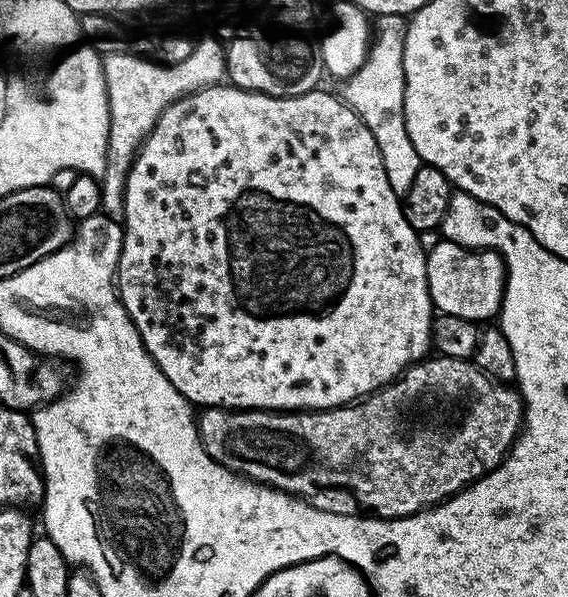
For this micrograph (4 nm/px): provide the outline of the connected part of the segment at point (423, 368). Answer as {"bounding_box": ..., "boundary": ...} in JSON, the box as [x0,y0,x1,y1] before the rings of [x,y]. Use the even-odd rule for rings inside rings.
{"bounding_box":[197,355,523,517],"boundary":[[[431,355],[421,361],[416,361],[414,365],[411,365],[405,370],[401,376],[395,378],[394,381],[389,382],[388,385],[383,385],[376,391],[376,393],[370,393],[368,397],[364,397],[352,404],[342,405],[340,409],[316,409],[314,411],[268,411],[266,409],[208,409],[204,408],[202,412],[198,414],[197,424],[199,426],[199,441],[203,445],[204,451],[208,453],[212,459],[216,461],[218,465],[223,465],[227,469],[230,469],[233,473],[238,473],[252,481],[258,481],[261,485],[268,485],[270,489],[280,489],[282,493],[289,493],[292,495],[298,495],[304,499],[310,498],[312,495],[311,489],[348,489],[349,492],[355,496],[355,501],[359,505],[364,505],[364,510],[370,511],[376,517],[408,517],[414,513],[419,513],[423,509],[430,509],[433,505],[438,505],[440,501],[446,501],[447,498],[459,493],[461,490],[467,488],[468,485],[472,485],[478,477],[483,477],[485,474],[491,472],[492,469],[496,469],[504,457],[511,449],[511,444],[515,442],[516,437],[519,435],[520,429],[523,427],[523,398],[519,396],[518,388],[512,387],[510,384],[494,381],[491,377],[486,377],[477,366],[470,360],[461,357],[445,357],[442,355]]]}

